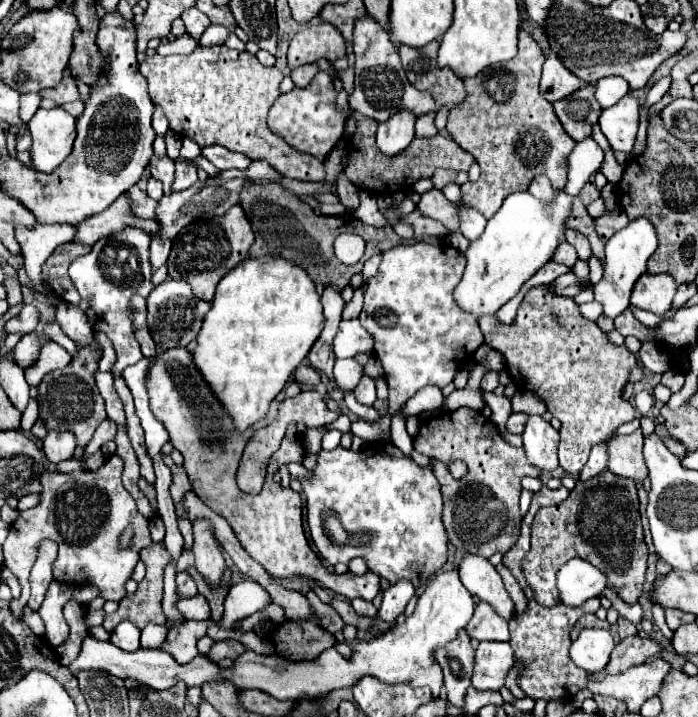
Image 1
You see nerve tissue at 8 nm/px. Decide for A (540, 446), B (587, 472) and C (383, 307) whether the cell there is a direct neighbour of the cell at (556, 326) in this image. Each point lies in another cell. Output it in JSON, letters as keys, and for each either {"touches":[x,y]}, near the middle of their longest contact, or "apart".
{"A":{"touches":[557,449]},"B":{"touches":[588,457]},"C":{"touches":[480,330]}}

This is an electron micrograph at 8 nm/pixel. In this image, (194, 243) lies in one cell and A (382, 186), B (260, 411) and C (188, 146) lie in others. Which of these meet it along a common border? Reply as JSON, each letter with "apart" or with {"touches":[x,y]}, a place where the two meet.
{"A":"apart","B":{"touches":[224,275]},"C":"apart"}

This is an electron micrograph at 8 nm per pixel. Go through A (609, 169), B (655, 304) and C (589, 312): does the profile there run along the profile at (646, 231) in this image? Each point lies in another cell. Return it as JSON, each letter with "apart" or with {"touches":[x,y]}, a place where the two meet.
{"A":"apart","B":{"touches":[633,286]},"C":{"touches":[601,305]}}

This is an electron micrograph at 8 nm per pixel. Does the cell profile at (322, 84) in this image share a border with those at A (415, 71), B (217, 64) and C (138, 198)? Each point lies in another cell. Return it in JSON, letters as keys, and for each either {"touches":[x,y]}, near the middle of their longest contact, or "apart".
{"A":"apart","B":{"touches":[285,139]},"C":"apart"}

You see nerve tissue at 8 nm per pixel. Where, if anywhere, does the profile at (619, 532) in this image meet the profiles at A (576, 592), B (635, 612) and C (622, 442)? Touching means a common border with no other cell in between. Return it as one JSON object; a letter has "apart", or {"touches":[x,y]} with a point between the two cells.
{"A":{"touches":[589,563]},"B":{"touches":[620,597]},"C":{"touches":[621,475]}}

